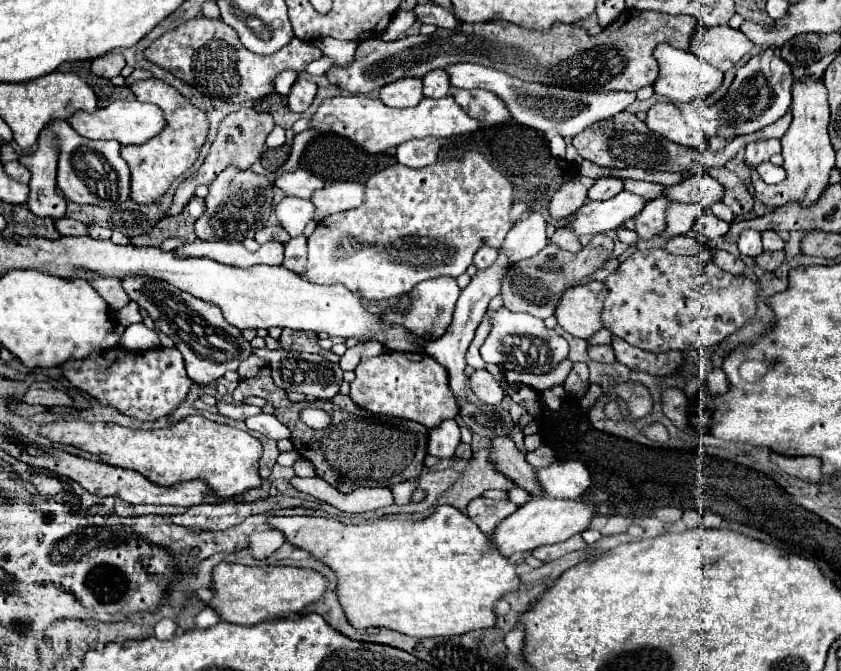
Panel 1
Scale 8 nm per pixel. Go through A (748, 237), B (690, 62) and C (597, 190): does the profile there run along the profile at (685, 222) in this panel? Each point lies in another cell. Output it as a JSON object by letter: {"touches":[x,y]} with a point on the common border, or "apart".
{"A":"apart","B":"apart","C":"apart"}

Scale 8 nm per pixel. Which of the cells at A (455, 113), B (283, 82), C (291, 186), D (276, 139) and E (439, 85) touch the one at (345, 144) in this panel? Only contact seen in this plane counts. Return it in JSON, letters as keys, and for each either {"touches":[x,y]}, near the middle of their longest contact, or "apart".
{"A":{"touches":[352,141]},"B":"apart","C":{"touches":[313,173]},"D":"apart","E":"apart"}

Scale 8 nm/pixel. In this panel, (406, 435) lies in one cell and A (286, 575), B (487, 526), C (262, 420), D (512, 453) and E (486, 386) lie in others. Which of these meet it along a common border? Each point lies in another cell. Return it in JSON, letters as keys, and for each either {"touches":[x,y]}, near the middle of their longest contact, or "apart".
{"A":"apart","B":"apart","C":{"touches":[284,424]},"D":"apart","E":"apart"}

